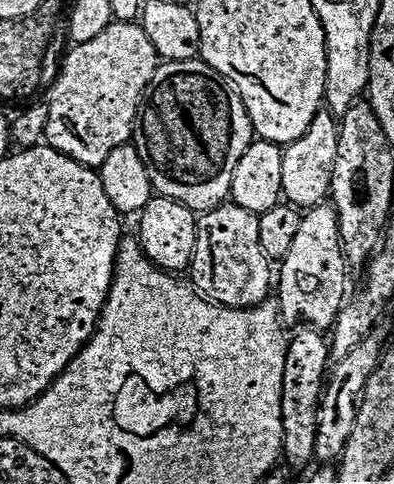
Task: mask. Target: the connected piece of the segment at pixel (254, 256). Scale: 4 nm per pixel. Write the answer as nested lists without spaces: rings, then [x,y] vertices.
[[[225,202],[210,210],[199,213],[196,218],[196,233],[190,265],[190,283],[201,296],[213,304],[224,304],[228,308],[253,308],[255,304],[265,303],[269,299],[268,287],[274,284],[274,268],[270,265],[270,257],[262,250],[262,242],[258,242],[259,215],[242,206]]]

